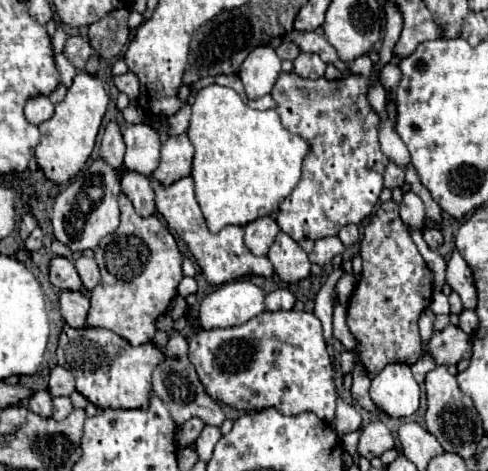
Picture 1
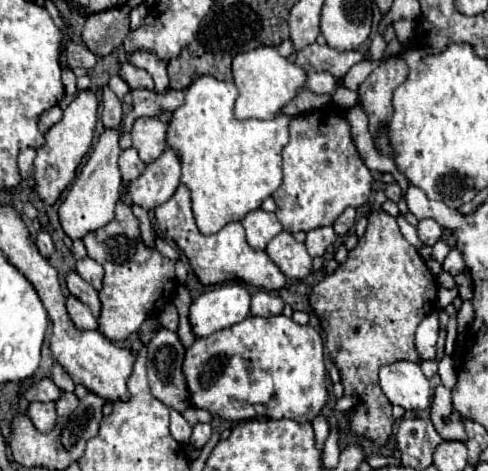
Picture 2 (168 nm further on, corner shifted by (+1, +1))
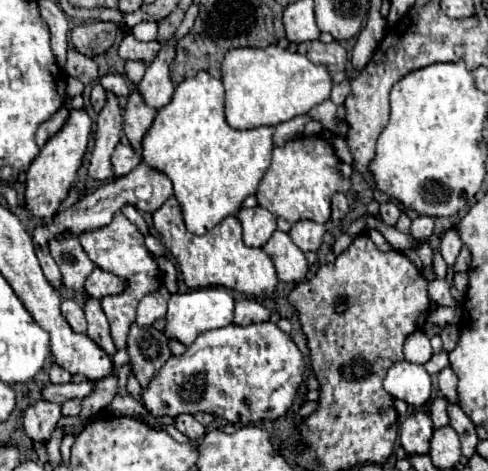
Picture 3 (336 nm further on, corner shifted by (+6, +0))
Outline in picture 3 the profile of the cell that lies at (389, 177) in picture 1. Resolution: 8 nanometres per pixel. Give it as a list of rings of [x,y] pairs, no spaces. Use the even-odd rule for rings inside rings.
[[[384,202],[384,204],[380,204],[380,218],[382,218],[386,224],[396,224],[398,216],[400,216],[400,210],[398,210],[398,206],[396,206],[394,202]]]

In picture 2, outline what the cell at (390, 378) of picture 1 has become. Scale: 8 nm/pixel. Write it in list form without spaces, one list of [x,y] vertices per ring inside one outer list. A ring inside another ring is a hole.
[[[397,361],[393,365],[385,365],[379,369],[379,387],[383,389],[383,393],[387,395],[387,399],[393,405],[401,405],[407,411],[417,411],[417,409],[425,409],[431,403],[431,385],[429,379],[423,375],[419,363],[411,363],[411,361]]]

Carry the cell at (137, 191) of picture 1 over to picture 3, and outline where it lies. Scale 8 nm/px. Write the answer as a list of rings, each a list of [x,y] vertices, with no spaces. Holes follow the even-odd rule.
[[[118,144],[112,154],[112,166],[116,176],[126,176],[132,168],[140,164],[140,156],[134,152],[130,144]]]

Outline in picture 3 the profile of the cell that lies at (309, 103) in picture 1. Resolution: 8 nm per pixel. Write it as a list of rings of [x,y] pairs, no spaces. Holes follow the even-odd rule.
[[[324,134],[316,136],[296,136],[272,152],[272,164],[264,174],[260,188],[256,192],[258,204],[270,210],[276,218],[290,224],[300,220],[312,220],[326,224],[330,220],[330,200],[336,192],[350,192],[350,178],[338,172],[340,158],[334,152],[332,142]]]

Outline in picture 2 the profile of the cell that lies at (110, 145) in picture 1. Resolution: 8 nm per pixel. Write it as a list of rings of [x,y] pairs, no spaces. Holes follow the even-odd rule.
[[[103,89],[103,125],[105,127],[119,127],[121,123],[121,99],[109,89]]]

